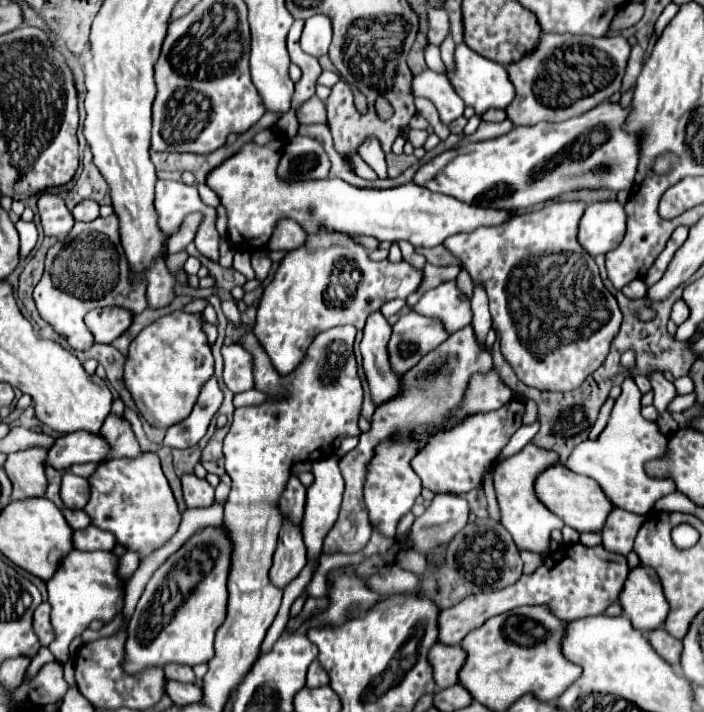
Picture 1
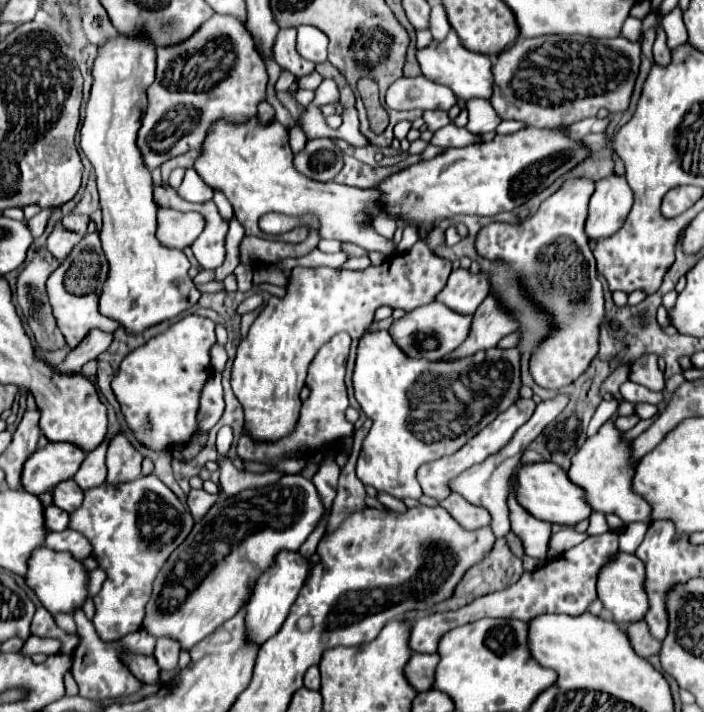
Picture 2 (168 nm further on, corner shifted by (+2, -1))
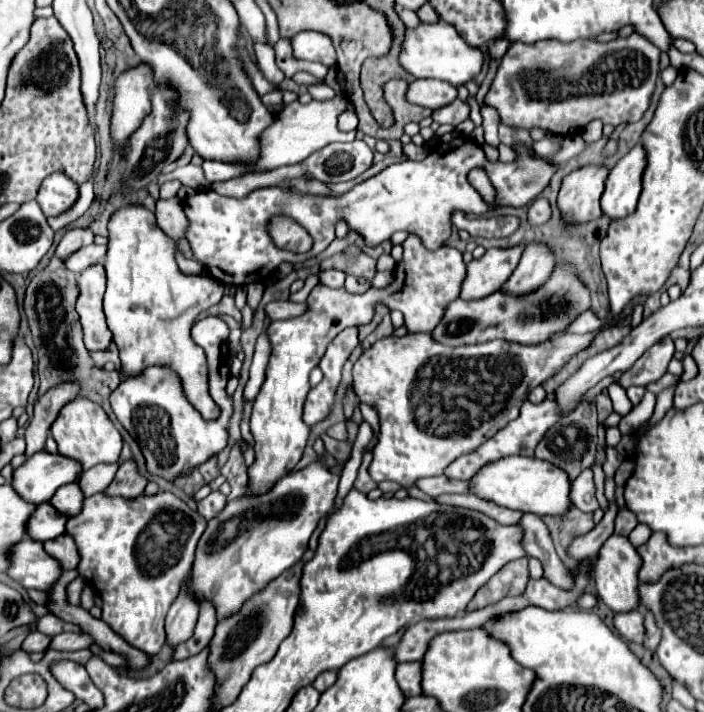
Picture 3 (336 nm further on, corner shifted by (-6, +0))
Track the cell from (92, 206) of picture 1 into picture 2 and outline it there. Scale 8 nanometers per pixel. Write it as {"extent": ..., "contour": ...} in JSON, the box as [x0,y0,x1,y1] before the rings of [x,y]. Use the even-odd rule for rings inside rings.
{"extent":[61,213,91,235],"contour":[[[71,213],[71,215],[63,217],[61,225],[63,225],[63,229],[67,229],[67,231],[85,235],[85,233],[87,233],[87,225],[89,225],[89,221],[91,221],[91,219],[85,217],[85,215],[75,215],[75,213]]]}

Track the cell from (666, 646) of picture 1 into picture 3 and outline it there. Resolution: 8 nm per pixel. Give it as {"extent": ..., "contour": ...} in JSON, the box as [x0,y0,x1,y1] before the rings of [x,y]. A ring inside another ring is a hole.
{"extent":[613,610,645,644],"contour":[[[631,610],[627,614],[615,614],[613,624],[617,628],[617,632],[627,640],[627,642],[637,642],[643,644],[645,642],[645,626],[643,626],[643,612],[641,610]]]}

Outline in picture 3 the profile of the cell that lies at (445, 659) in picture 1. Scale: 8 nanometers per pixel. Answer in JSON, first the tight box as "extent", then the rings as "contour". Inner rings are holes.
{"extent":[395,662,423,696],"contour":[[[401,662],[397,666],[395,678],[405,696],[419,696],[423,692],[421,674],[423,674],[423,662]]]}

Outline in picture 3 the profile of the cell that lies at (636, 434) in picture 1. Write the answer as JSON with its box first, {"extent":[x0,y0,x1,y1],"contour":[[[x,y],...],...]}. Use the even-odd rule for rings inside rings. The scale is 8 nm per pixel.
{"extent":[571,468,599,512],"contour":[[[585,468],[571,486],[571,502],[575,508],[581,508],[583,512],[595,512],[599,508],[599,502],[595,498],[595,482],[591,468]]]}

